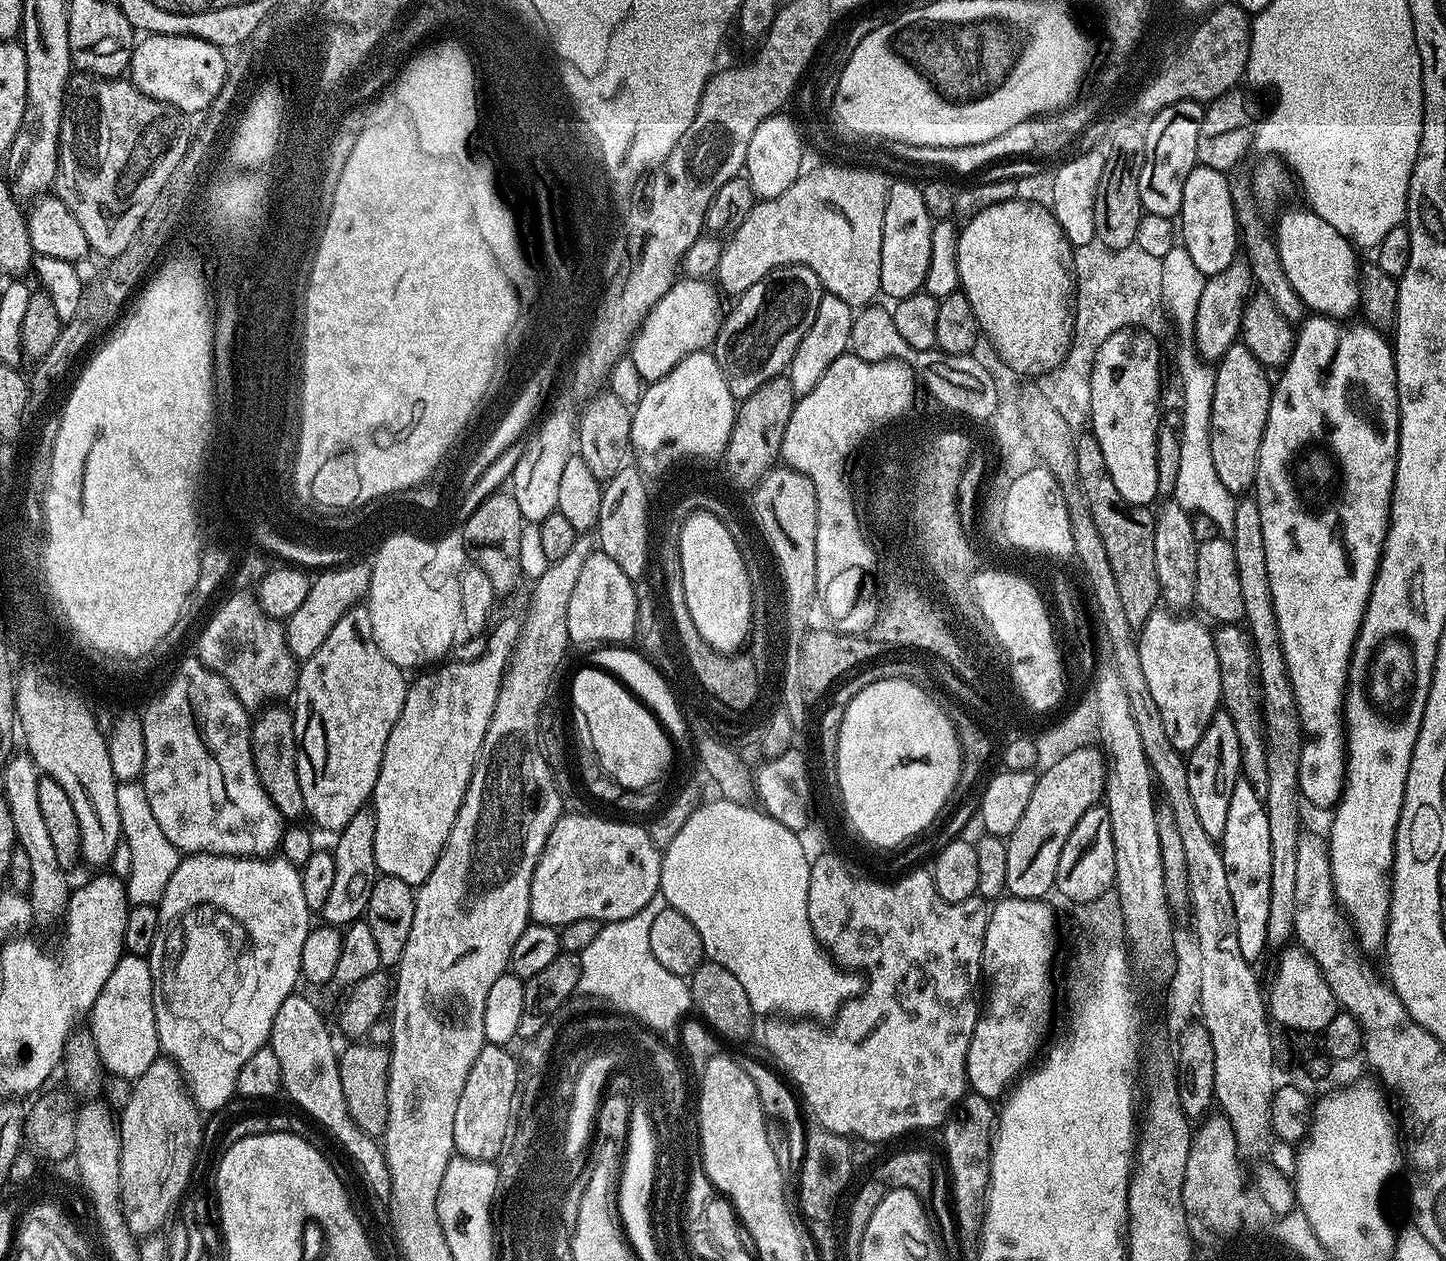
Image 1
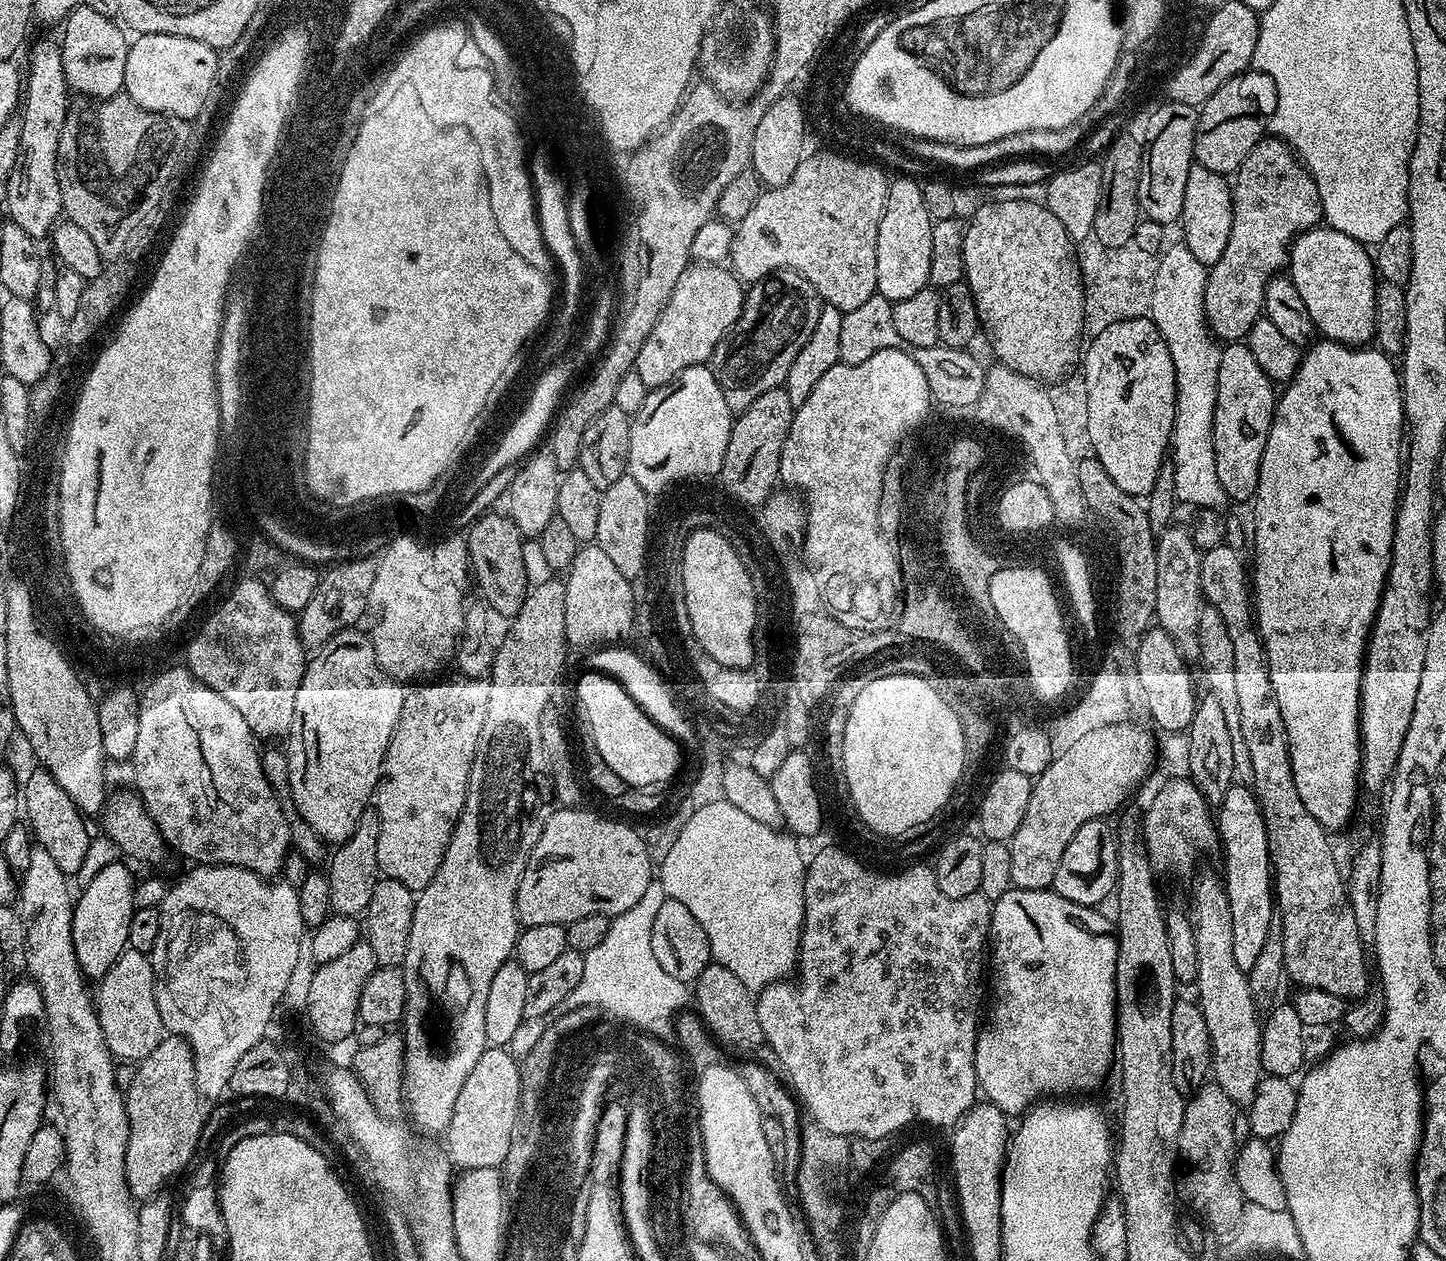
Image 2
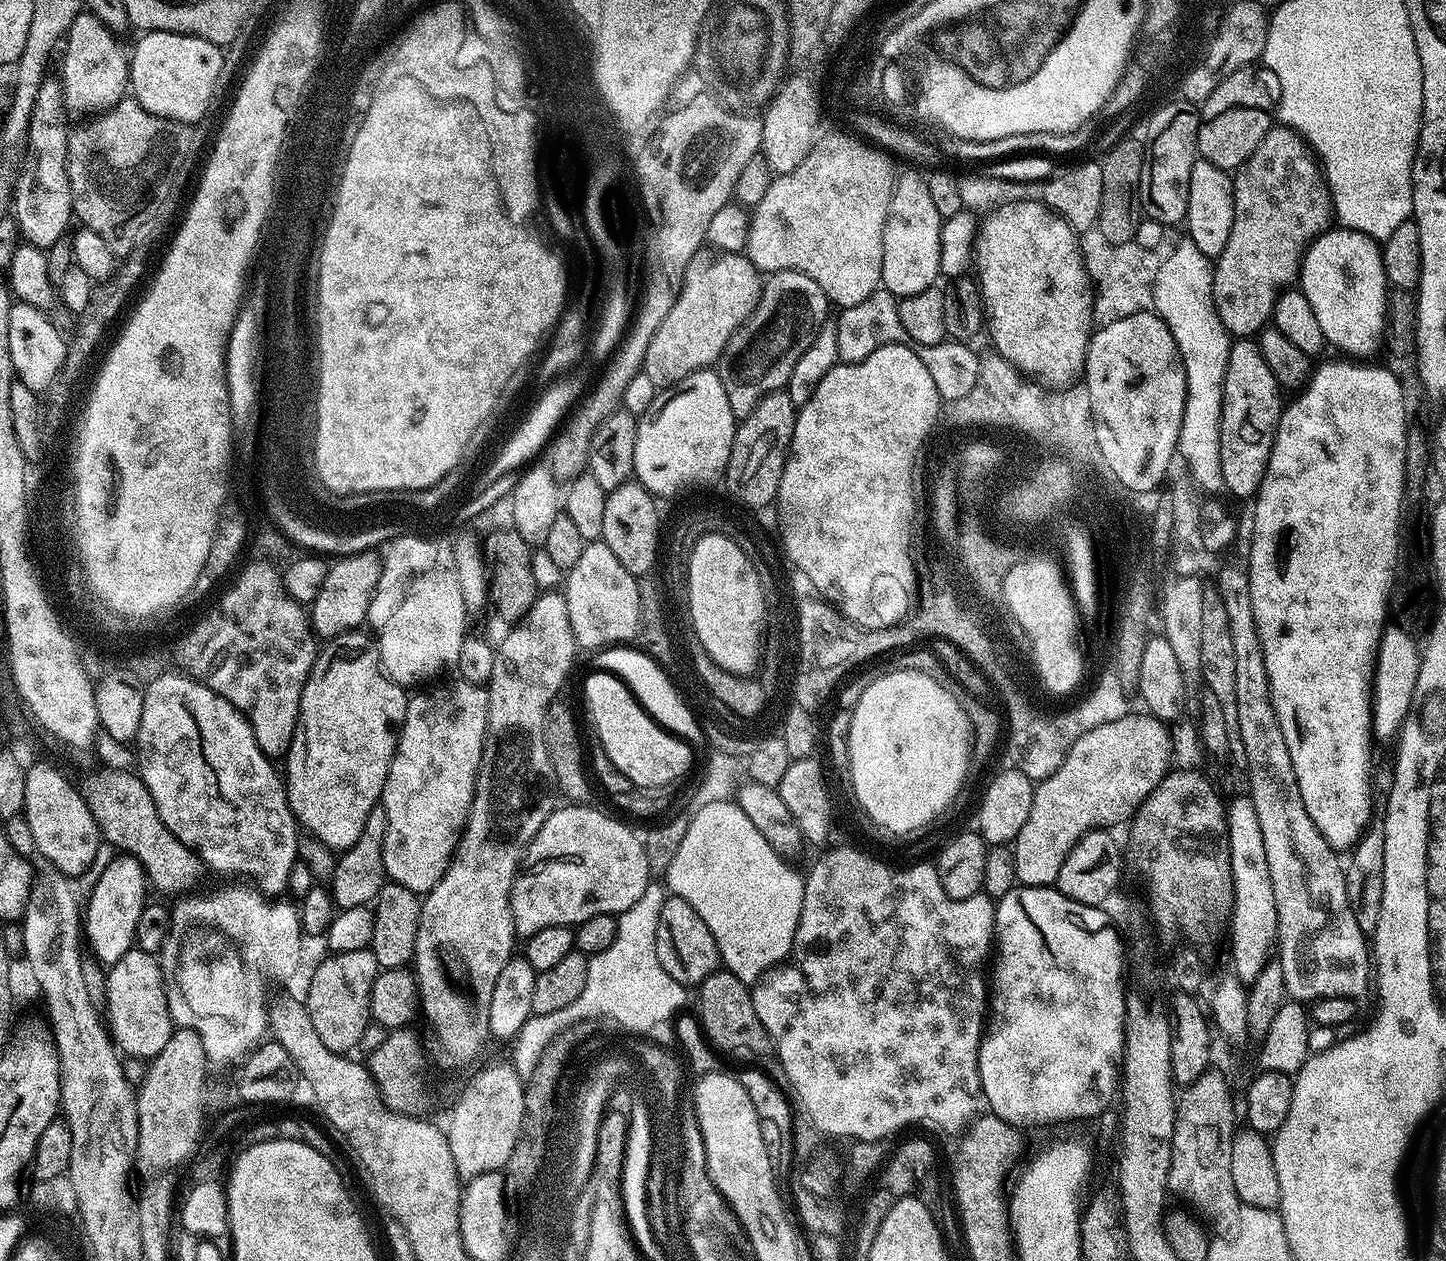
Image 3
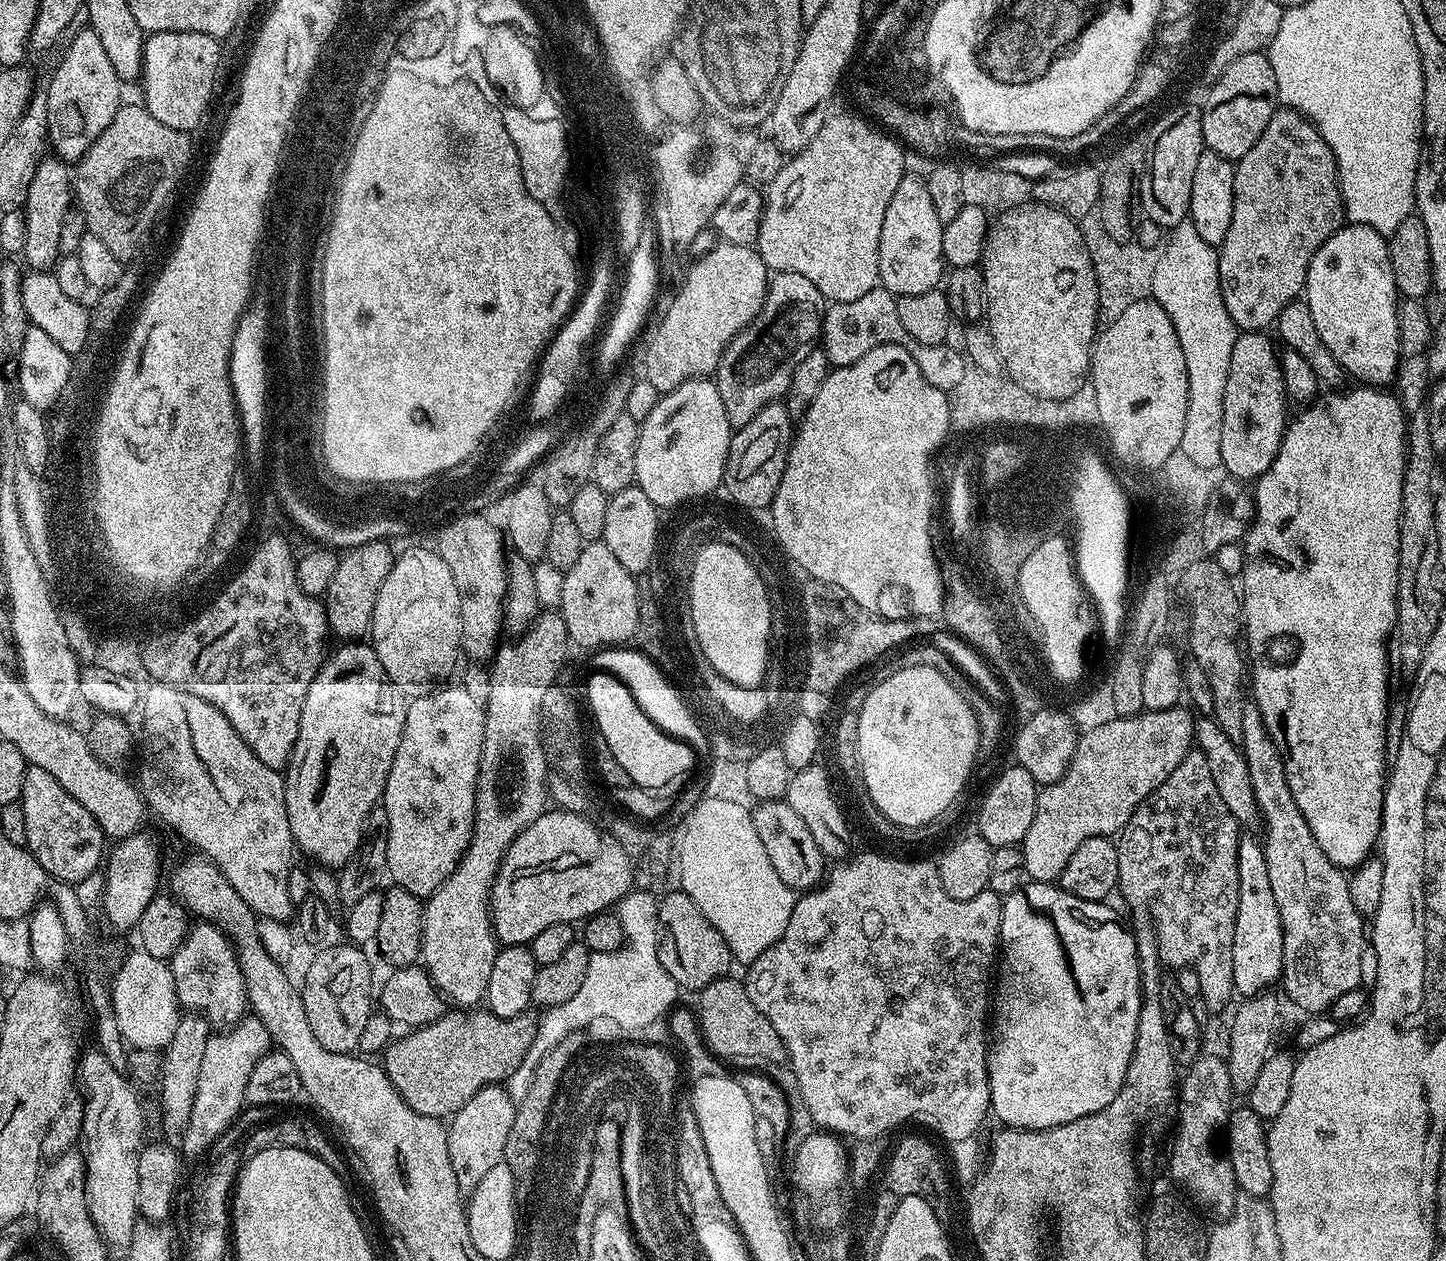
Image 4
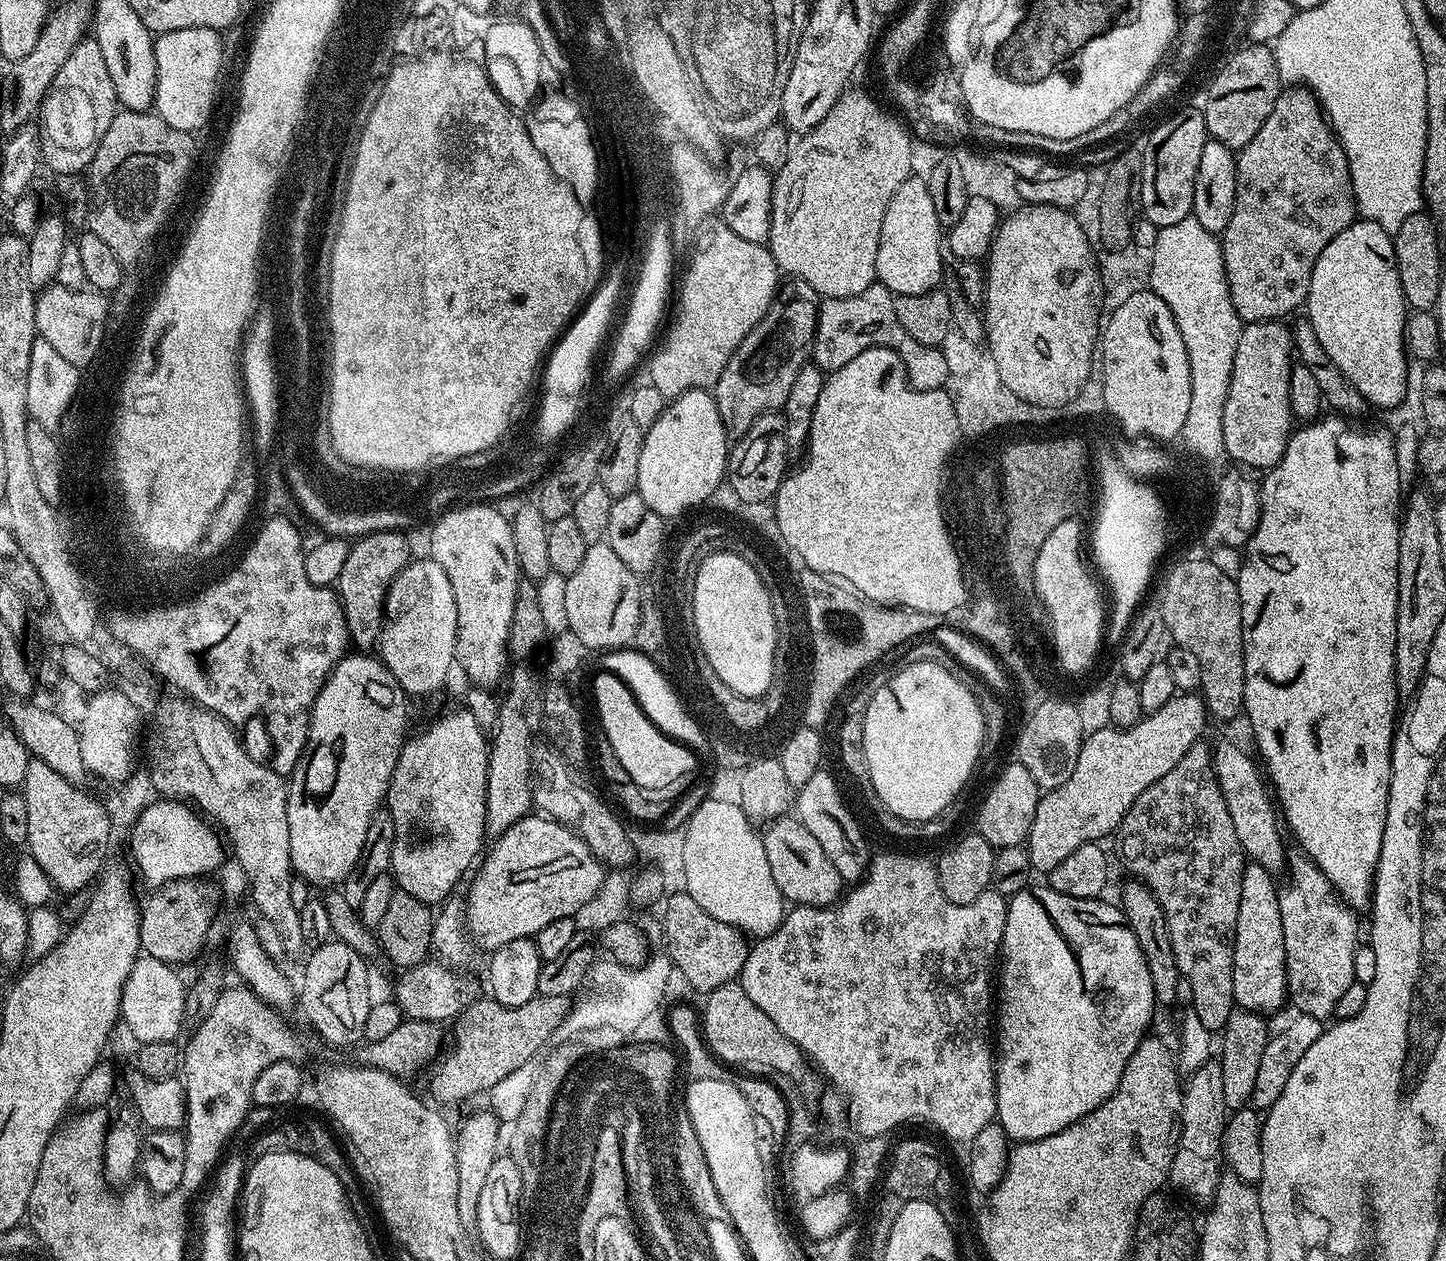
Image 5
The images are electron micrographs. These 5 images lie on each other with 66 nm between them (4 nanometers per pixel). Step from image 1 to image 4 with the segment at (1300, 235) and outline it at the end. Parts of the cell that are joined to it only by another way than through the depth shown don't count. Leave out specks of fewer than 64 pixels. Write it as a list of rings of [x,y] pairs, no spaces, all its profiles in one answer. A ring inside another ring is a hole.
[[[1345,223],[1314,254],[1308,267],[1304,292],[1314,318],[1314,327],[1326,342],[1330,354],[1343,366],[1353,381],[1364,386],[1388,386],[1397,379],[1397,368],[1402,359],[1398,342],[1398,293],[1394,270],[1390,266],[1390,250],[1385,233],[1370,226]]]

